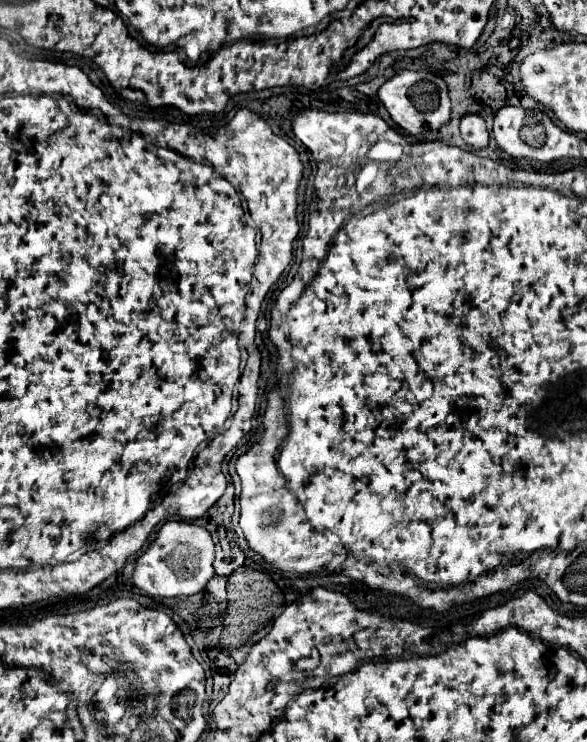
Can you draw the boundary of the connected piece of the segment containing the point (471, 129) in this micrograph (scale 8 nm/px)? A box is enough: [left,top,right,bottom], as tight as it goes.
[460,114,490,148]

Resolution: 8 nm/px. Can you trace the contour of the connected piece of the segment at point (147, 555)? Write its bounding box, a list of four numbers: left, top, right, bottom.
[134,520,214,598]

